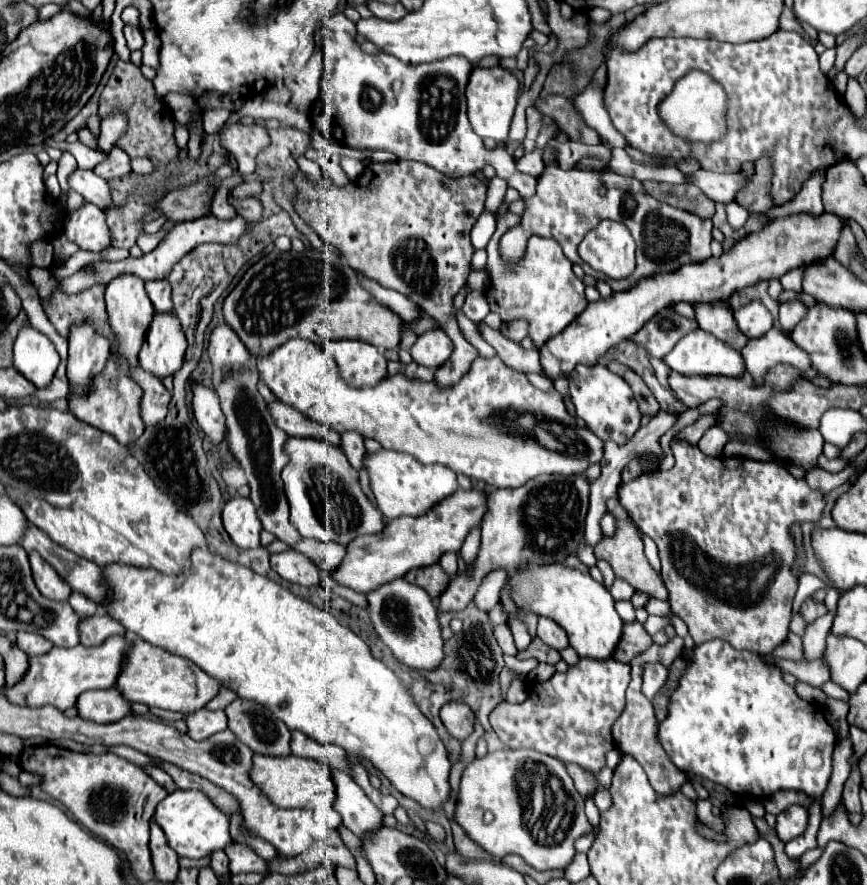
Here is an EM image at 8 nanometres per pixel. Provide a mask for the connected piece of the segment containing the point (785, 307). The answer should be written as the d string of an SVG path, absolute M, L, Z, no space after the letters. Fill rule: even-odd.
M791 300L779 306L779 324L783 332L791 332L795 328L795 324L801 320L801 316L805 316L807 306L799 300Z

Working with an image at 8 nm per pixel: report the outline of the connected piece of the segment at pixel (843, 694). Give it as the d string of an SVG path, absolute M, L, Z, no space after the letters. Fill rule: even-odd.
M825 682L823 686L821 686L821 690L829 696L829 698L839 698L839 700L847 700L847 696L849 696L849 692L847 690L843 690L841 686L837 686L835 682Z

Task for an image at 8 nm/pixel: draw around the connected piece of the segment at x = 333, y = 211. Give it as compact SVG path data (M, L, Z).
M407 160L389 164L367 164L365 172L357 180L351 180L347 186L341 188L329 180L313 182L303 172L297 172L295 176L289 176L289 180L285 180L285 200L291 206L291 212L287 213L313 249L322 251L326 246L337 248L347 258L353 270L361 272L369 280L379 282L383 288L401 292L417 306L421 306L423 312L427 312L445 330L445 334L453 342L453 354L435 374L435 380L445 386L457 384L457 380L469 370L471 362L479 356L477 348L467 342L457 324L453 298L465 286L469 276L469 264L475 252L473 244L469 244L469 232L483 212L485 192L487 186L475 176L465 176L465 180L449 180L427 164Z

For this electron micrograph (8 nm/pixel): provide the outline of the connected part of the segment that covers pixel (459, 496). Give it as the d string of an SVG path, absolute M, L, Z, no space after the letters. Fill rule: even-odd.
M457 490L455 494L447 496L437 506L433 506L425 516L415 516L415 518L401 516L401 520L387 522L387 526L383 528L381 534L377 534L377 536L361 536L357 540L353 540L347 546L347 556L345 556L341 568L337 568L337 572L331 578L337 584L341 584L341 586L347 586L347 588L353 588L355 592L367 594L367 592L379 588L385 582L403 578L409 570L437 564L439 558L445 552L459 552L463 542L465 542L465 538L467 538L467 534L481 524L485 512L487 512L487 494L485 492L481 492L481 490Z

